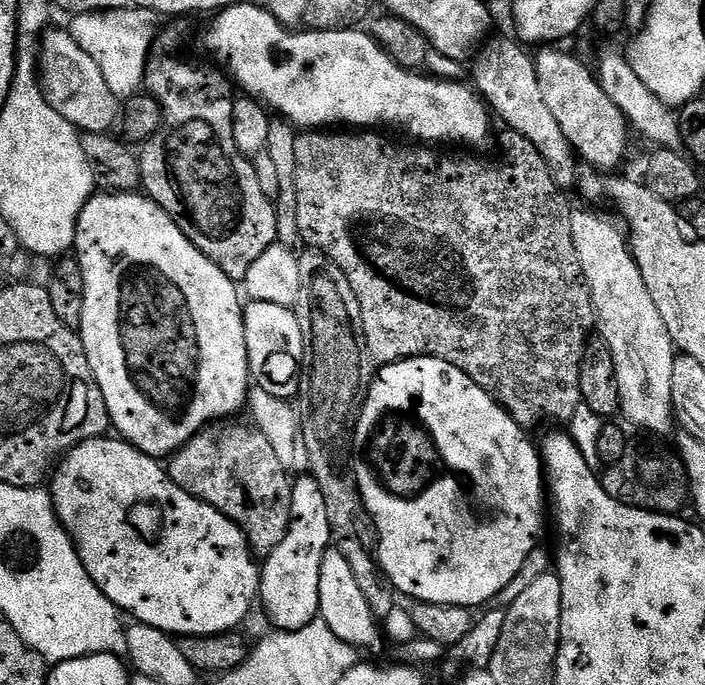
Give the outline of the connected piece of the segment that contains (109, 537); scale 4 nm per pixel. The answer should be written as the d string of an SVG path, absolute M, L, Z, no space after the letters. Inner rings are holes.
M101 438L98 440L87 440L77 444L68 455L57 463L54 475L51 477L50 495L52 504L56 508L56 517L60 519L64 529L68 532L68 537L76 545L76 553L82 558L90 578L110 598L110 602L120 609L121 613L128 612L133 617L133 621L154 626L158 630L171 634L173 637L182 636L222 636L225 632L239 629L240 623L248 616L252 604L257 603L260 594L260 578L262 569L255 564L254 553L248 546L248 540L244 537L244 531L236 525L226 514L222 514L214 506L186 494L182 486L178 486L166 471L165 465L159 459L147 456L145 452L139 452L133 444L128 444L119 438Z

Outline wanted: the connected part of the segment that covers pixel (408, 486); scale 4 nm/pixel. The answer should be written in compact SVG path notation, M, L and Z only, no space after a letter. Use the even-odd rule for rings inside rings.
M412 356L408 360L400 360L396 364L385 364L379 369L380 372L376 376L376 381L369 383L366 388L366 395L364 397L364 404L360 407L360 415L354 421L354 435L352 438L352 459L350 461L350 471L356 482L356 489L360 492L360 501L364 503L364 511L376 523L376 532L380 535L380 548L378 544L378 563L381 572L384 573L389 584L397 593L403 594L405 592L408 596L413 596L413 601L422 604L457 604L463 608L470 608L473 610L479 609L481 606L487 605L489 602L495 601L502 589L508 586L518 570L521 569L522 564L526 562L527 555L531 551L538 548L536 539L540 536L540 527L544 524L543 512L546 512L546 473L542 467L542 456L534 445L528 441L529 433L521 428L519 422L509 414L506 408L496 401L492 395L486 390L482 390L482 386L478 386L466 374L462 374L462 370L458 370L454 366L450 366L450 362L442 362L433 356Z

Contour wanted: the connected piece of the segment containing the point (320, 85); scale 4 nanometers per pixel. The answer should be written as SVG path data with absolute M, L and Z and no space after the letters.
M234 2L229 8L220 9L211 17L212 25L204 36L204 44L228 67L227 75L243 95L259 100L297 129L328 130L333 126L351 126L356 130L376 130L381 124L384 128L397 128L413 136L416 142L487 142L488 131L492 128L488 121L490 109L470 88L453 80L403 68L367 31L341 28L339 32L296 32L300 30L278 23L267 8L256 4Z

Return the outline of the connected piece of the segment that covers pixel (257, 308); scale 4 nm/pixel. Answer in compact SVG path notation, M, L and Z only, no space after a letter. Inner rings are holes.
M253 300L244 304L244 333L248 351L248 370L255 387L274 394L274 398L291 401L300 391L304 364L302 326L292 308Z

